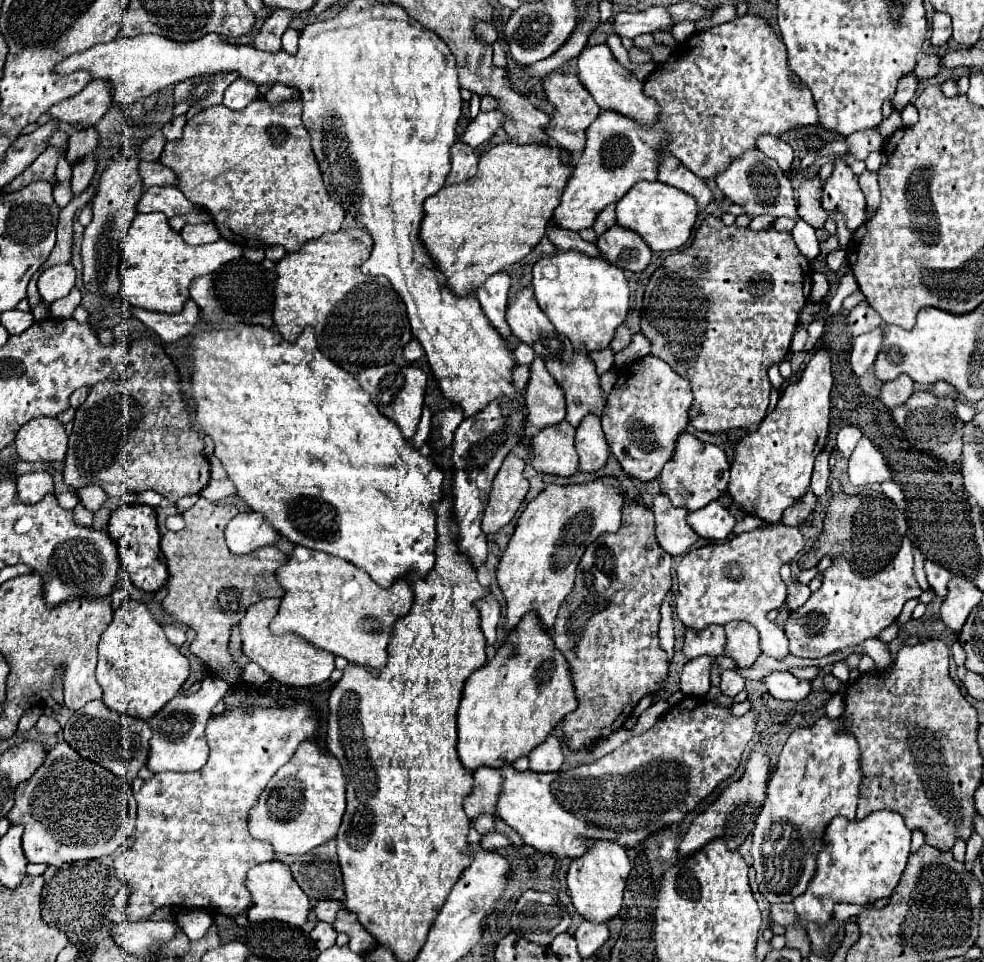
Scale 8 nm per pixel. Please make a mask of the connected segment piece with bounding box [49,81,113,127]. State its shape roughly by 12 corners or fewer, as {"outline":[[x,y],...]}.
{"outline":[[89,83],[51,107],[61,121],[91,127],[111,107],[113,89]]}

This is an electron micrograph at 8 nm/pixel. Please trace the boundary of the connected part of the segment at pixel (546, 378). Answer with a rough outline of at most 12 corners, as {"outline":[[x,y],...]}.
{"outline":[[535,357],[525,389],[529,435],[565,419],[561,387]]}

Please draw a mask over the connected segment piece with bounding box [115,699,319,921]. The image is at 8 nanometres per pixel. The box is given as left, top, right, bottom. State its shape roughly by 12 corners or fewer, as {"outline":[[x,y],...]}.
{"outline":[[233,707],[197,773],[135,793],[127,919],[237,917],[273,859],[249,811],[319,713]]}

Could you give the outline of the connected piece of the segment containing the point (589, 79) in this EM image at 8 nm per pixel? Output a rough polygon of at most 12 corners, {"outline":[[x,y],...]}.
{"outline":[[587,45],[577,77],[601,109],[653,123],[657,103],[607,45]]}

